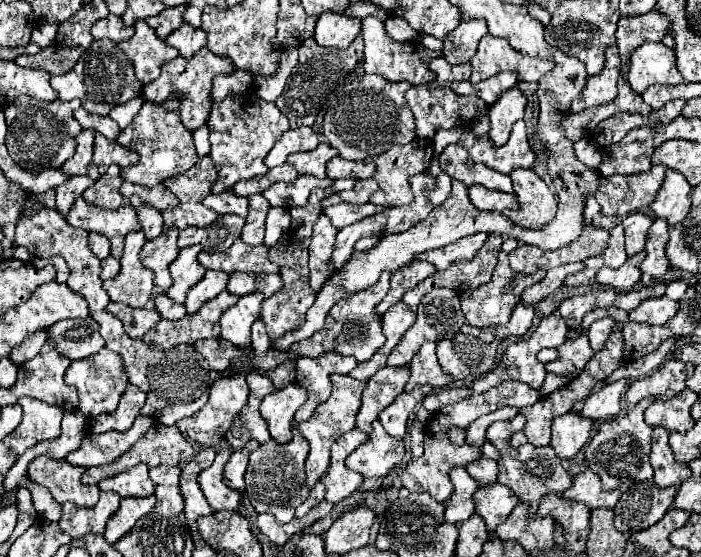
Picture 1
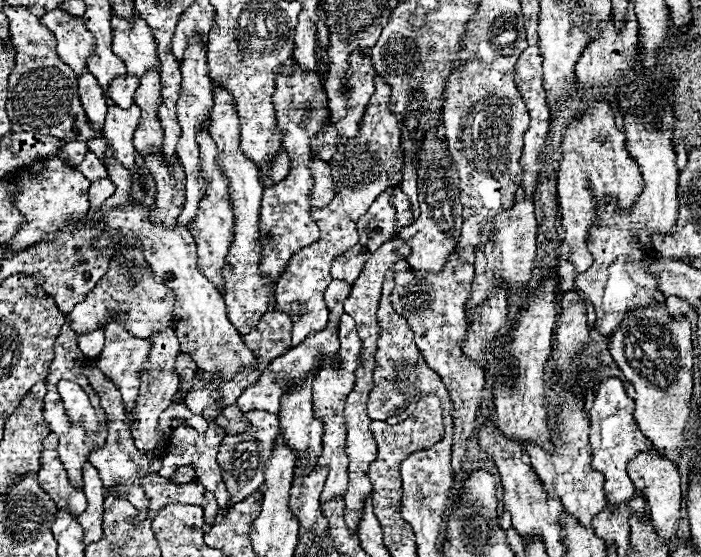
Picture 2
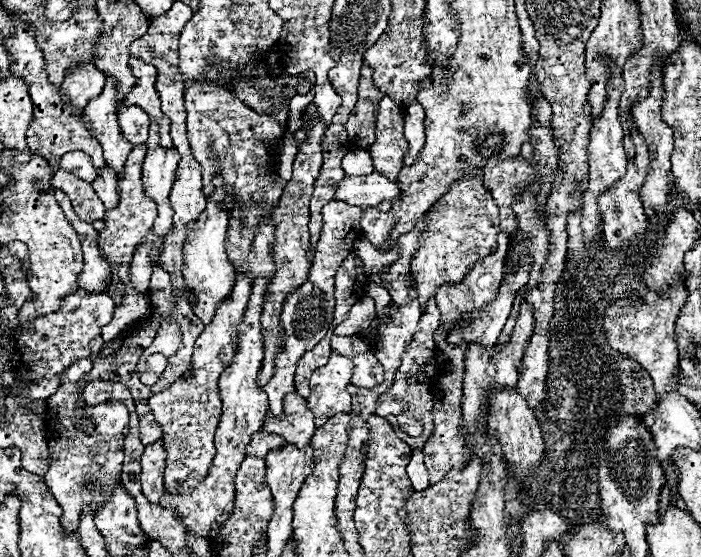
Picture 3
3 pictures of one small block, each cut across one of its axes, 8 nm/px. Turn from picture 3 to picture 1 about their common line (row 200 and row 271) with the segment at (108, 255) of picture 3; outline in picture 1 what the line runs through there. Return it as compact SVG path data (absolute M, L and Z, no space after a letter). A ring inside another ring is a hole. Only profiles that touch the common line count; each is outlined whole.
M142 230L130 232L126 236L118 276L104 280L104 288L112 302L124 302L132 308L142 308L150 300L154 288L154 272L140 262L140 250L144 242L146 236Z

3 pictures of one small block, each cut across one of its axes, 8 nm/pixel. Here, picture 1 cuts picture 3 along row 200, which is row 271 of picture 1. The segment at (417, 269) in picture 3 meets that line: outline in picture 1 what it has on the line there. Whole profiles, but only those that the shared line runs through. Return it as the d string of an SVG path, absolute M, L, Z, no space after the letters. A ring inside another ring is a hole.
M490 234L480 252L472 260L458 260L452 266L448 266L442 272L434 272L432 276L424 278L416 288L408 290L404 294L404 302L410 306L412 312L416 312L420 300L424 294L428 294L434 288L452 288L452 290L468 290L480 284L486 284L492 278L492 272L498 262L498 252L502 246L500 234Z

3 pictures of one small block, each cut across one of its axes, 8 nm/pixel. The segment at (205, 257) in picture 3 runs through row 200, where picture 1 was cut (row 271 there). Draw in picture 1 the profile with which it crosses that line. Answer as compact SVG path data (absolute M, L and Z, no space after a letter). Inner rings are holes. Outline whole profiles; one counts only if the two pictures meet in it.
M206 270L206 276L204 276L196 286L192 286L190 292L188 292L188 296L186 296L184 306L186 306L188 314L194 314L206 300L210 300L210 298L214 298L216 294L220 294L220 292L226 288L228 278L230 278L230 276L228 276L226 272Z

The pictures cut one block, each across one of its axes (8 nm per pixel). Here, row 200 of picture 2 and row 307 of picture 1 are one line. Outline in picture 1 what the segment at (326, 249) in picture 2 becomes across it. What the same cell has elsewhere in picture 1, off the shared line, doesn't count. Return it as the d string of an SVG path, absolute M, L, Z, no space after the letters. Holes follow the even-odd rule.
M371 286L370 288L358 292L358 294L352 294L348 298L342 298L340 302L336 302L332 306L332 310L328 312L326 316L326 322L324 322L324 328L314 332L308 340L304 342L296 342L292 344L286 354L292 356L308 356L308 358L316 358L318 354L324 354L328 350L336 350L344 356L356 356L358 362L366 362L368 358L372 358L376 354L376 350L384 344L384 334L382 334L382 318L376 314L374 310L374 304L380 302L380 298L384 298L384 294L388 292L388 286L379 287Z

